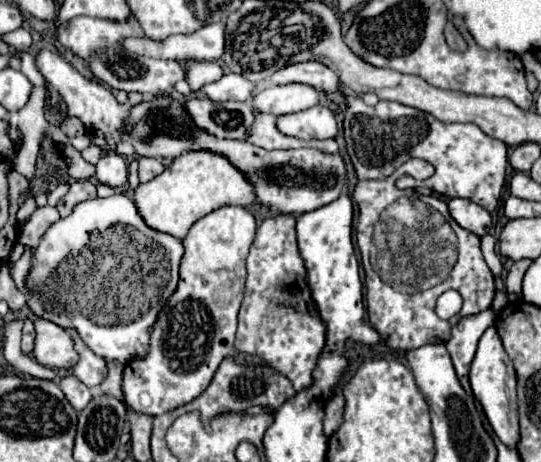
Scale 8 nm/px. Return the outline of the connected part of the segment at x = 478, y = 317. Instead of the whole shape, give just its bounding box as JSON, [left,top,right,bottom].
[445,310,495,385]

